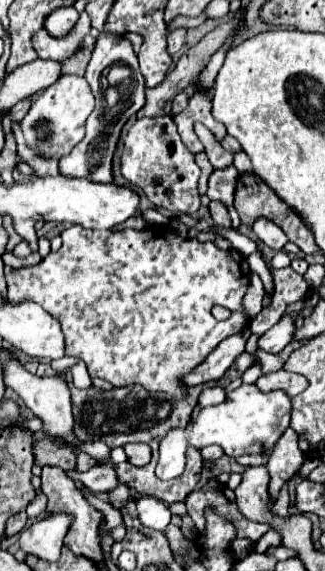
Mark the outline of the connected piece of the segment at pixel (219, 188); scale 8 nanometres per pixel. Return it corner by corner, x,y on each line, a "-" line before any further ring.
233,165
227,167
227,169
217,169
209,177
209,191
207,191
207,197
211,201
221,201
221,203
227,205
235,229
239,229
239,225
241,225
241,219
237,217
237,211
233,207
233,195
235,195
237,177
239,177
239,173
237,173
237,169

